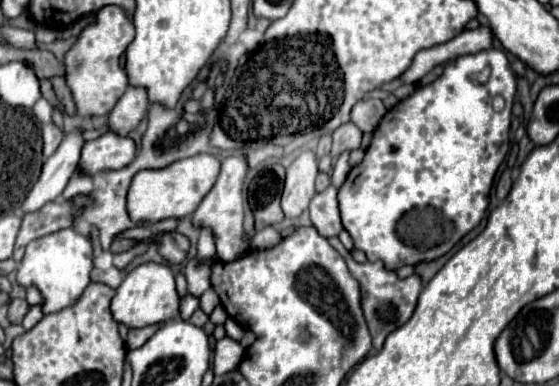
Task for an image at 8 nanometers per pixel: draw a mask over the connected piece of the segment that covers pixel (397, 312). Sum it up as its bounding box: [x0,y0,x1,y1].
[328,237,422,351]

